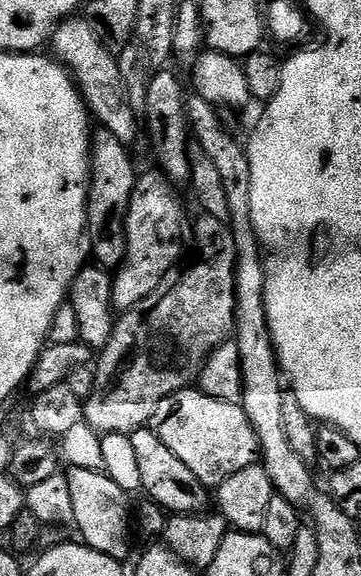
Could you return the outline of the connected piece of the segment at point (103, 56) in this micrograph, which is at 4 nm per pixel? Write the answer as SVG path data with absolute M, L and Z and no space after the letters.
M83 16L65 18L56 27L50 39L50 50L56 61L72 75L80 88L89 115L103 129L118 136L118 140L125 144L132 144L139 134L141 137L142 126L138 121L138 115L133 112L126 100L126 88L122 88L122 72L118 72L118 57L102 40L98 40L94 28Z

